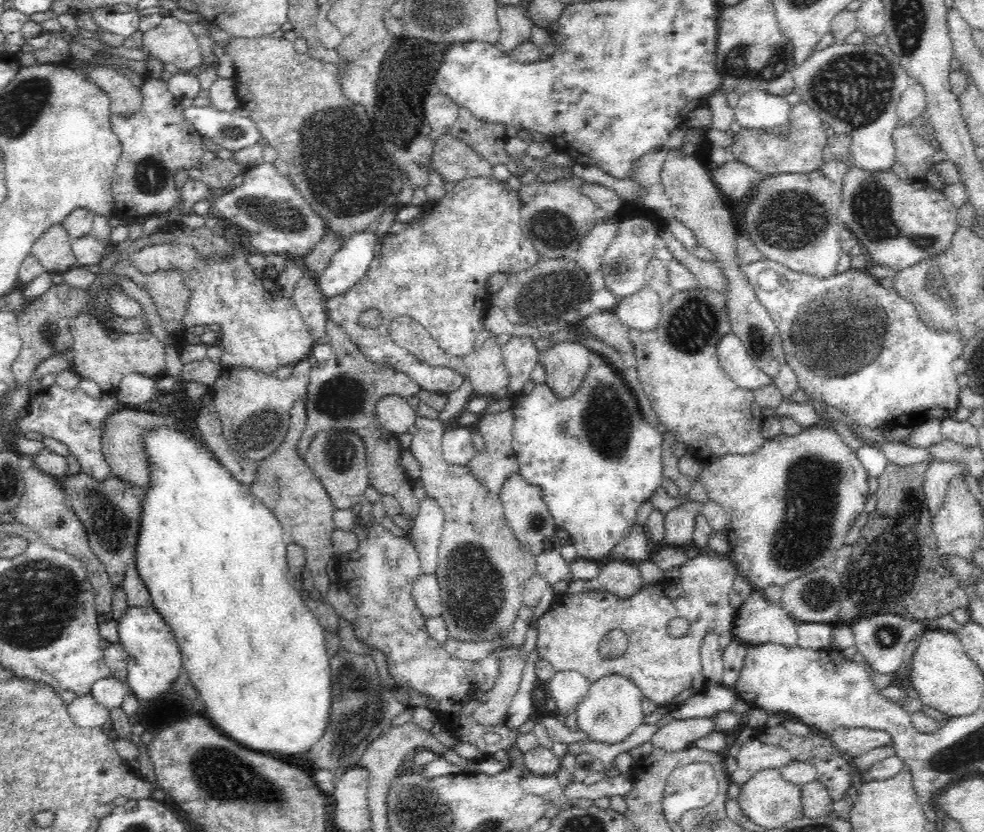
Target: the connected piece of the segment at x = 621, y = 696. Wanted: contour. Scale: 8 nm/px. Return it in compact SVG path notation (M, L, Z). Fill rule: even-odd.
M610 674L596 680L584 702L576 710L576 720L580 732L584 732L592 742L600 744L620 744L624 742L638 726L644 724L644 712L642 712L642 690L628 678Z

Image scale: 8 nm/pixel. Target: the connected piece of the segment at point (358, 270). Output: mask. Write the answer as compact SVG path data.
M374 228L354 234L330 260L330 266L318 276L318 286L324 300L344 296L368 272L378 248Z

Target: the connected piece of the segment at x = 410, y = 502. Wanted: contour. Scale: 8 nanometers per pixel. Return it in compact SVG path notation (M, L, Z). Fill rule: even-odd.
M328 324L328 338L332 338L332 356L328 362L322 362L310 370L310 382L308 382L308 396L306 396L306 410L308 410L308 422L304 428L302 442L298 444L298 452L304 458L306 450L310 448L312 440L316 440L318 434L324 430L332 432L348 432L356 434L364 444L368 444L368 476L370 476L370 486L376 488L380 496L392 496L402 504L404 518L416 520L420 502L418 496L414 496L414 478L406 474L402 464L396 464L400 460L400 454L404 454L404 448L396 444L396 434L392 434L384 424L378 420L378 402L386 396L402 396L410 398L420 392L420 388L406 376L398 374L386 364L374 364L368 360L352 336L340 328L338 324Z

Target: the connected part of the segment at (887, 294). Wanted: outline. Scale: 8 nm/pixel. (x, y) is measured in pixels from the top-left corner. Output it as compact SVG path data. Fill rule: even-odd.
M760 260L756 264L748 264L744 268L744 278L748 280L748 284L754 288L756 292L756 298L758 302L770 312L770 318L772 322L776 322L776 330L778 330L778 336L784 340L784 352L786 352L786 360L788 360L788 366L794 370L796 378L798 378L798 388L802 392L806 392L806 396L810 400L820 400L824 402L826 406L832 406L834 410L840 410L842 414L854 418L854 424L858 426L864 426L864 428L896 428L896 426L918 426L926 420L932 420L932 418L938 418L938 420L946 420L946 418L952 418L954 412L960 408L960 386L958 386L958 378L956 374L952 374L952 368L950 364L954 360L958 360L962 356L962 352L966 350L968 344L964 344L964 338L960 338L960 334L952 332L948 334L946 330L932 330L930 326L924 326L924 320L918 320L918 314L916 310L910 306L910 302L904 302L904 298L900 298L900 294L894 290L894 288L882 288L880 286L880 280L874 280L870 274L866 274L866 270L848 270L844 274L834 274L826 280L820 280L820 278L814 278L814 276L800 276L800 274L790 274L788 268L784 268L782 264L778 262L772 262L772 260ZM764 270L776 270L782 278L784 278L784 286L780 286L778 290L774 292L764 292L760 286L758 286L758 274L764 272Z

